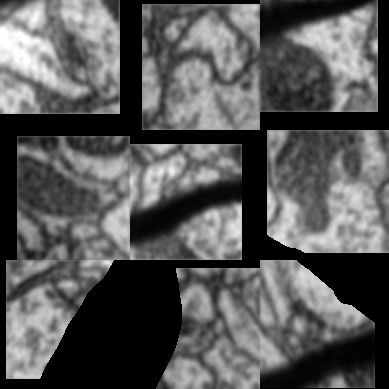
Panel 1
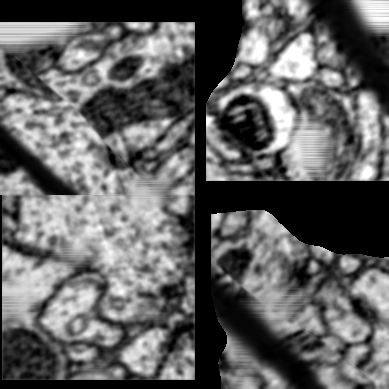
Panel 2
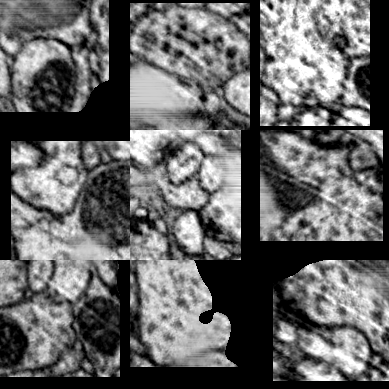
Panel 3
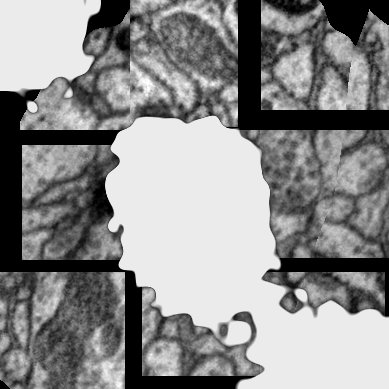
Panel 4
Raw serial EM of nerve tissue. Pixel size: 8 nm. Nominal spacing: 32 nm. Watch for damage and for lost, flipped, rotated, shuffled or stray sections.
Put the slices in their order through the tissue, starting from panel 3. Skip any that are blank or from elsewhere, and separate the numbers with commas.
3, 2, 4, 1

